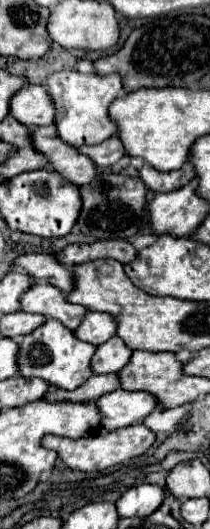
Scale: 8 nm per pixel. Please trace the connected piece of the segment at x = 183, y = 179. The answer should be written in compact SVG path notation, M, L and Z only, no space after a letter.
M188 162L182 168L172 170L172 172L158 172L148 164L144 164L138 172L140 172L140 178L146 184L146 188L156 192L156 194L178 190L178 188L186 186L194 178L194 170L192 170L192 166Z

